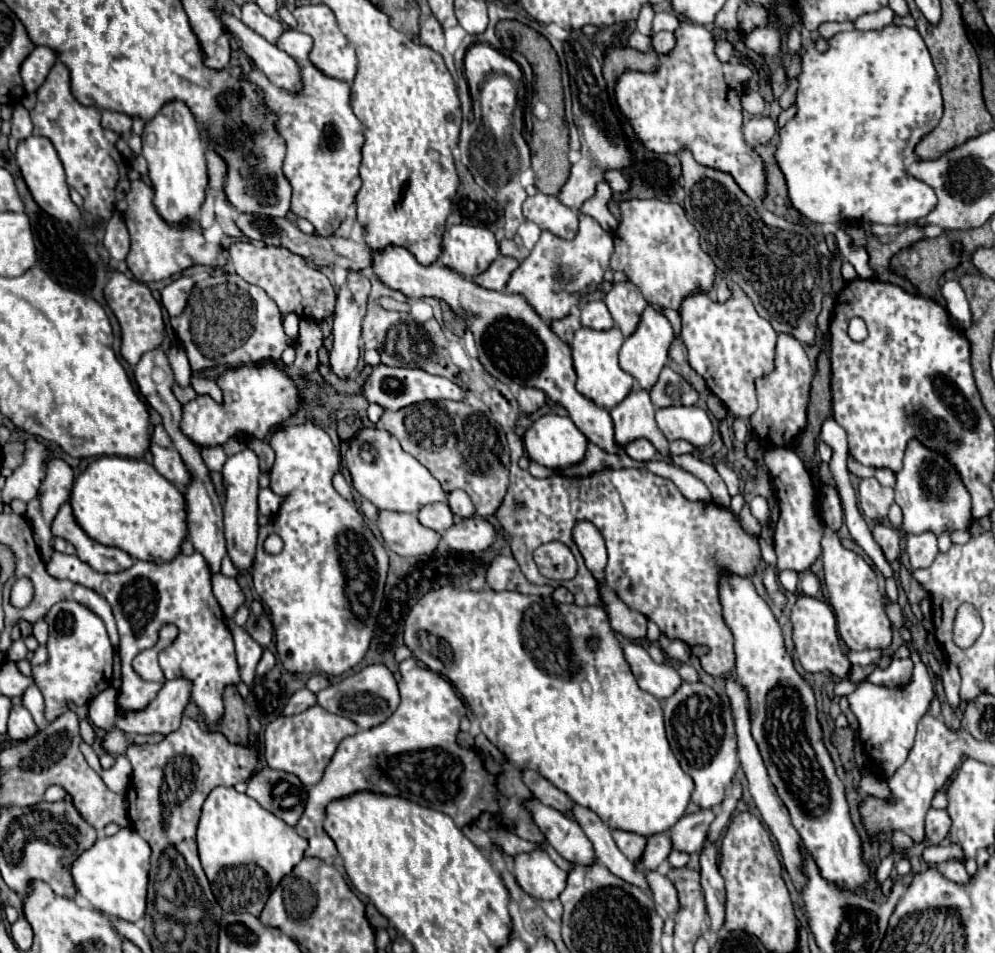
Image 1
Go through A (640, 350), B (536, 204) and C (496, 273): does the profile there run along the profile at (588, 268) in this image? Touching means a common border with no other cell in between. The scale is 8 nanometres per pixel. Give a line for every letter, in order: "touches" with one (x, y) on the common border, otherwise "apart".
A: apart
B: touches (561, 236)
C: touches (510, 275)

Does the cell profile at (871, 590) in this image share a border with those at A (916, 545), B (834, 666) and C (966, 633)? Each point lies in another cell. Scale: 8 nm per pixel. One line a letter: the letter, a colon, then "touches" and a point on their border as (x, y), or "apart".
A: apart
B: touches (834, 616)
C: apart

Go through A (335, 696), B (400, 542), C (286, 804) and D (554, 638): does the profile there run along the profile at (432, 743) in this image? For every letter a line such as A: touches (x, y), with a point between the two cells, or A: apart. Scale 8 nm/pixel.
A: touches (390, 715)
B: apart
C: touches (304, 807)
D: touches (442, 676)

